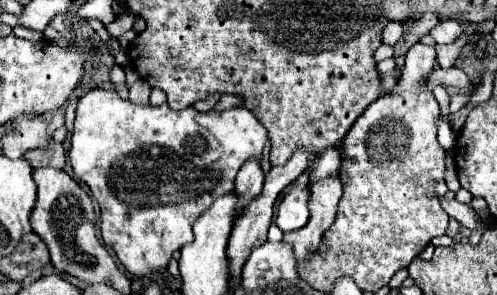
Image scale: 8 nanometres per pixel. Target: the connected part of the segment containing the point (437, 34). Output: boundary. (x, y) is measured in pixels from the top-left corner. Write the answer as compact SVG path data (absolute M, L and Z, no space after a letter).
M440 21L434 29L430 29L430 35L434 37L435 43L440 45L454 43L460 33L462 33L462 27L456 21L454 21L454 25L452 25L452 21Z

